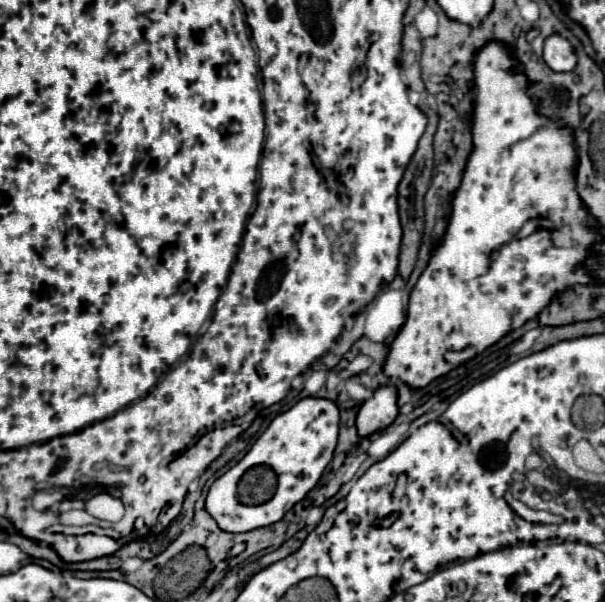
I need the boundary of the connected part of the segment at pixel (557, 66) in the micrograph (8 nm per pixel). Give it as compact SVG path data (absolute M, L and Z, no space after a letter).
M553 33L545 39L543 59L553 71L573 71L577 65L577 55L573 45L559 33Z

